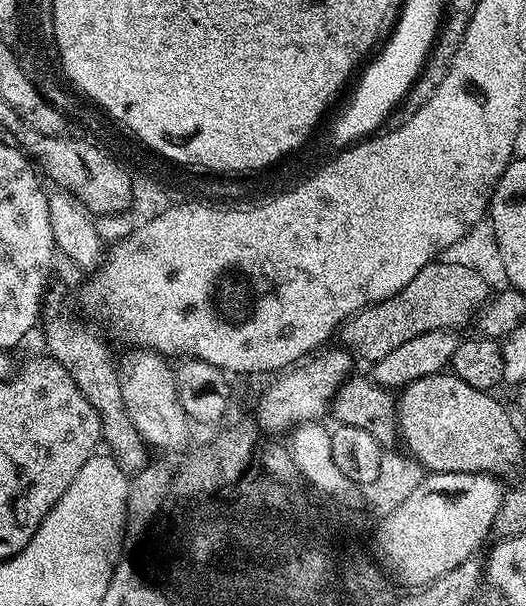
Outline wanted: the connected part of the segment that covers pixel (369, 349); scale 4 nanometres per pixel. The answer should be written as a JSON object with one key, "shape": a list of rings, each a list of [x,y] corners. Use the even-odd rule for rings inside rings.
{"shape":[[[437,260],[423,266],[399,294],[383,302],[372,304],[362,312],[350,316],[339,329],[340,342],[354,357],[362,356],[366,362],[382,360],[403,342],[419,338],[431,330],[458,330],[473,316],[473,308],[480,309],[489,303],[491,287],[481,274],[470,267],[447,265]]]}

